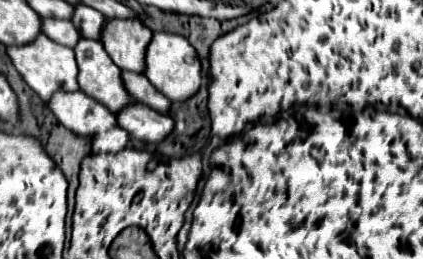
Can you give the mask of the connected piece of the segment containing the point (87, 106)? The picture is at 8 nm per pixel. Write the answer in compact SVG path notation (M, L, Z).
M55 93L47 107L61 125L83 137L93 137L99 129L117 125L115 115L85 93Z

